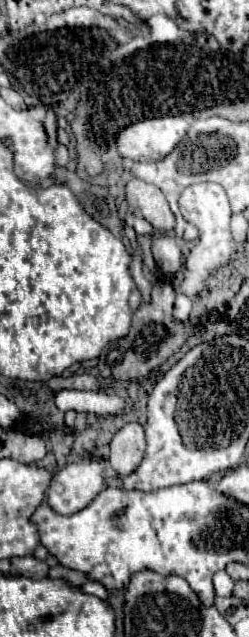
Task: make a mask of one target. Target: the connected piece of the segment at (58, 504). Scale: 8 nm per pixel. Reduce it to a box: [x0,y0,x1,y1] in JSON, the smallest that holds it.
[48,457,106,515]

